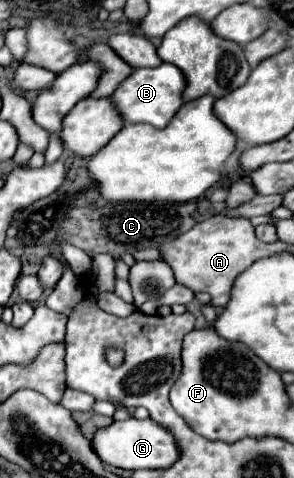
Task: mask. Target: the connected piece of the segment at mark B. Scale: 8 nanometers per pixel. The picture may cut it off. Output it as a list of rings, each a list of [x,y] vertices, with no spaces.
[[[161,64],[157,68],[137,68],[111,96],[119,114],[131,124],[151,124],[155,128],[165,128],[177,110],[183,106],[181,92],[185,90],[185,76],[173,64]]]

